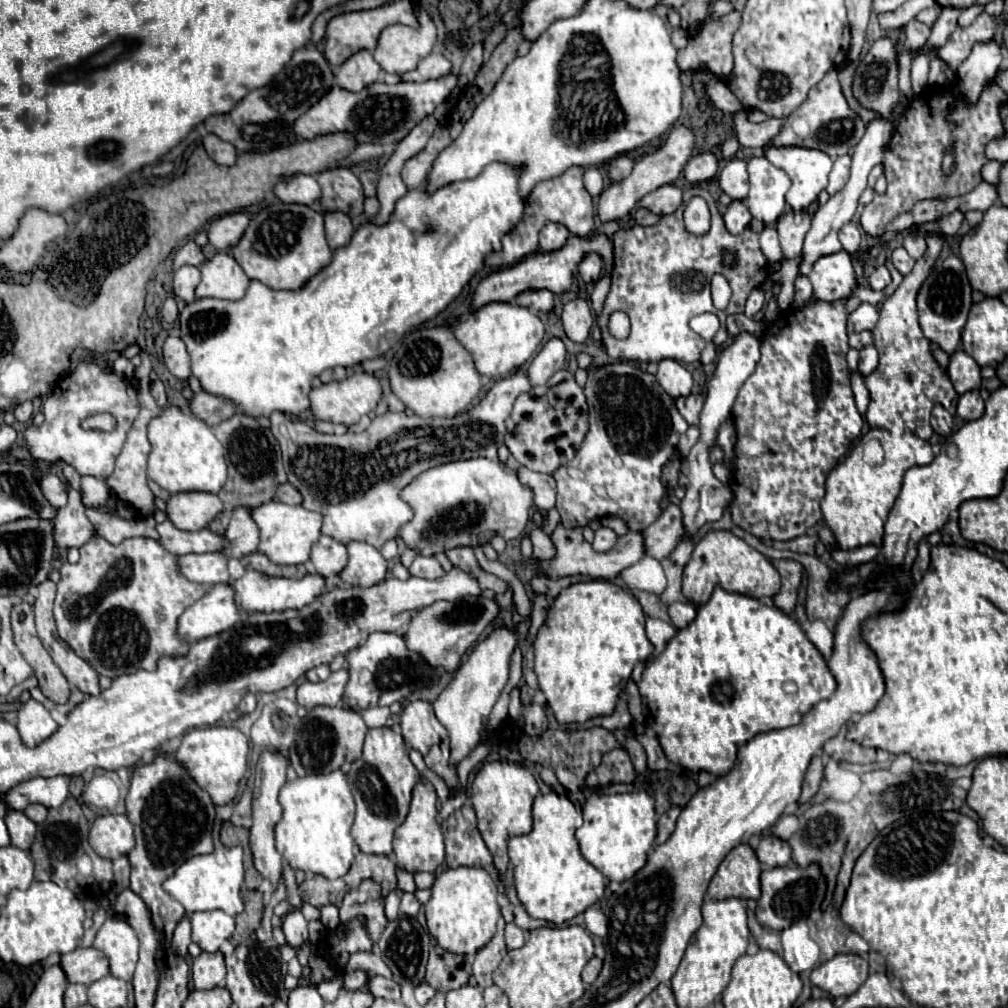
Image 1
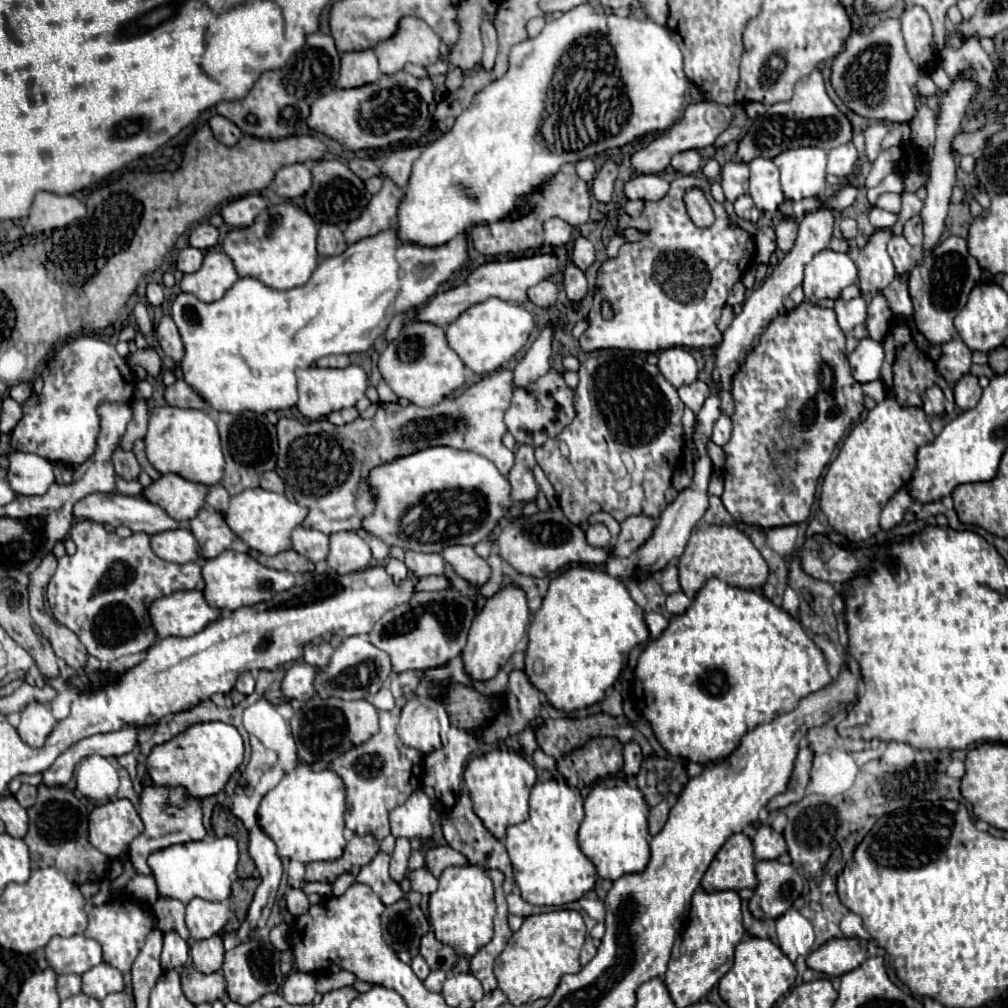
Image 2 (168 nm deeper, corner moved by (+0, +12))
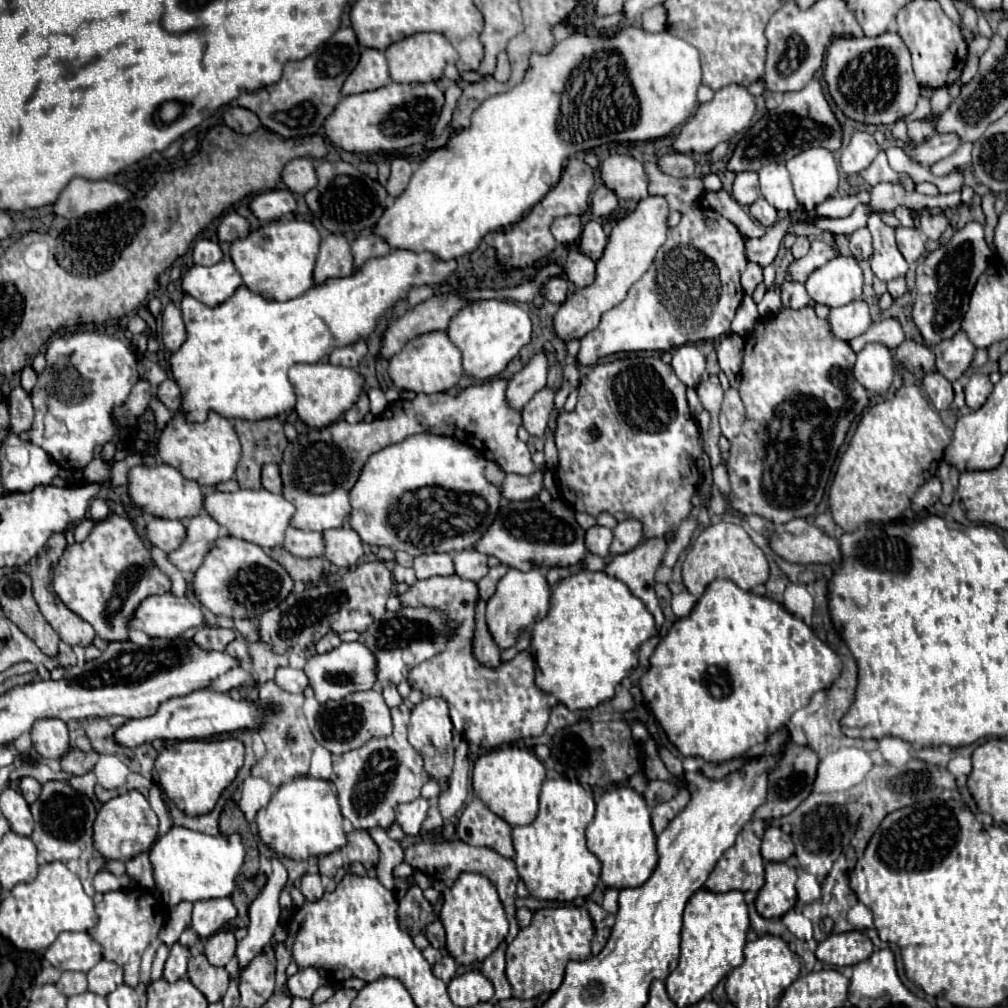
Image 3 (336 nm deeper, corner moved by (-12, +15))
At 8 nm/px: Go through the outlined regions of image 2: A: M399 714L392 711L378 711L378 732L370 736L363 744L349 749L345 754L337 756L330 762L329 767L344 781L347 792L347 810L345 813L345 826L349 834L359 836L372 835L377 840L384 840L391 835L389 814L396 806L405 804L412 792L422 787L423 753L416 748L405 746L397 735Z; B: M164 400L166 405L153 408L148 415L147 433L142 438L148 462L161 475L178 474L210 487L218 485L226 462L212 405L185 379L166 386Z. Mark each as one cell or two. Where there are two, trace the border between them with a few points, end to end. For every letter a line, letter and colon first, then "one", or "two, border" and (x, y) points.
A: one
B: two, border (166, 405), (196, 408), (212, 412)

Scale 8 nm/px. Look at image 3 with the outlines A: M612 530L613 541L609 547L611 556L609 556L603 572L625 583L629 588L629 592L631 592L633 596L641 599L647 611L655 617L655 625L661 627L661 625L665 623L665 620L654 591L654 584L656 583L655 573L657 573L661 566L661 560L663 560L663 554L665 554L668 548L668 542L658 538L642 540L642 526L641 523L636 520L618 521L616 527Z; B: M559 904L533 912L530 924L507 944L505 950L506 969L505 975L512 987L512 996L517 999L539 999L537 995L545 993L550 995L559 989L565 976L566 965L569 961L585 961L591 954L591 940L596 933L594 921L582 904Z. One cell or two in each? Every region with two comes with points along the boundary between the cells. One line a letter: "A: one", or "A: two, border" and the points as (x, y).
A: two, border (642, 541), (625, 552), (611, 555)
B: one

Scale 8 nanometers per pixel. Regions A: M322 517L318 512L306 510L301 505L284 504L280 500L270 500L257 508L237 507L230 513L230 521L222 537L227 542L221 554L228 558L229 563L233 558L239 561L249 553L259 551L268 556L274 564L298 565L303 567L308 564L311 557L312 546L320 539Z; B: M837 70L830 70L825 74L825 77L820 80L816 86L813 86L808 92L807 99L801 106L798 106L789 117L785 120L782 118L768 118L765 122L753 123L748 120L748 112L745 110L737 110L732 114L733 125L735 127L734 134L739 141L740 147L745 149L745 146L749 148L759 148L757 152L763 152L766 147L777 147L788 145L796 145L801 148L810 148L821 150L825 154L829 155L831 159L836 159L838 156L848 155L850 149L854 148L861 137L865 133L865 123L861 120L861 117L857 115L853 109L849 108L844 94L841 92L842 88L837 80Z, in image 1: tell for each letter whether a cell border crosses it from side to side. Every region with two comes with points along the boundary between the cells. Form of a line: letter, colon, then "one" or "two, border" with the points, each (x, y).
A: two, border (252, 509), (251, 518), (256, 523), (259, 532), (258, 550)
B: two, border (785, 120), (777, 133), (768, 146)

